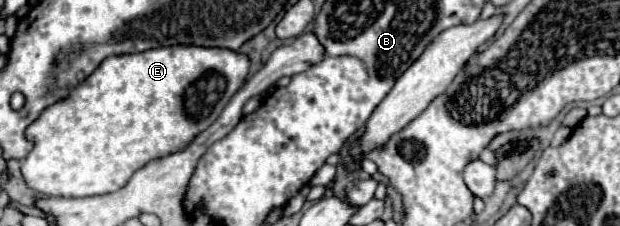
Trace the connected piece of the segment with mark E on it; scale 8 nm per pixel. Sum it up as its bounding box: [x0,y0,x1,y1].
[21,46,249,198]

